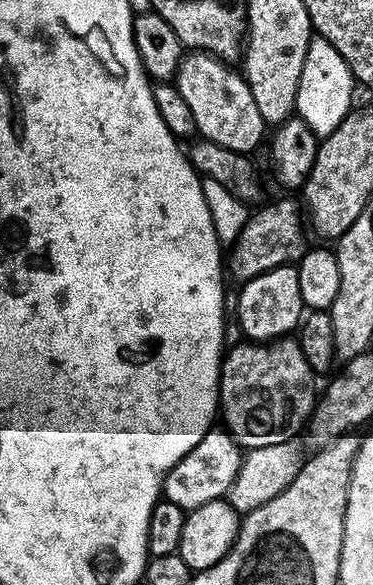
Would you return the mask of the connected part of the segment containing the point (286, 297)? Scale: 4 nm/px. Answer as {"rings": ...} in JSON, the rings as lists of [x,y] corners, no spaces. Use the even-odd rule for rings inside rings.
{"rings":[[[288,265],[269,269],[253,279],[248,279],[238,288],[239,304],[237,317],[240,329],[252,343],[270,343],[290,336],[298,328],[305,308],[301,301],[301,285],[297,281],[297,266]]]}

